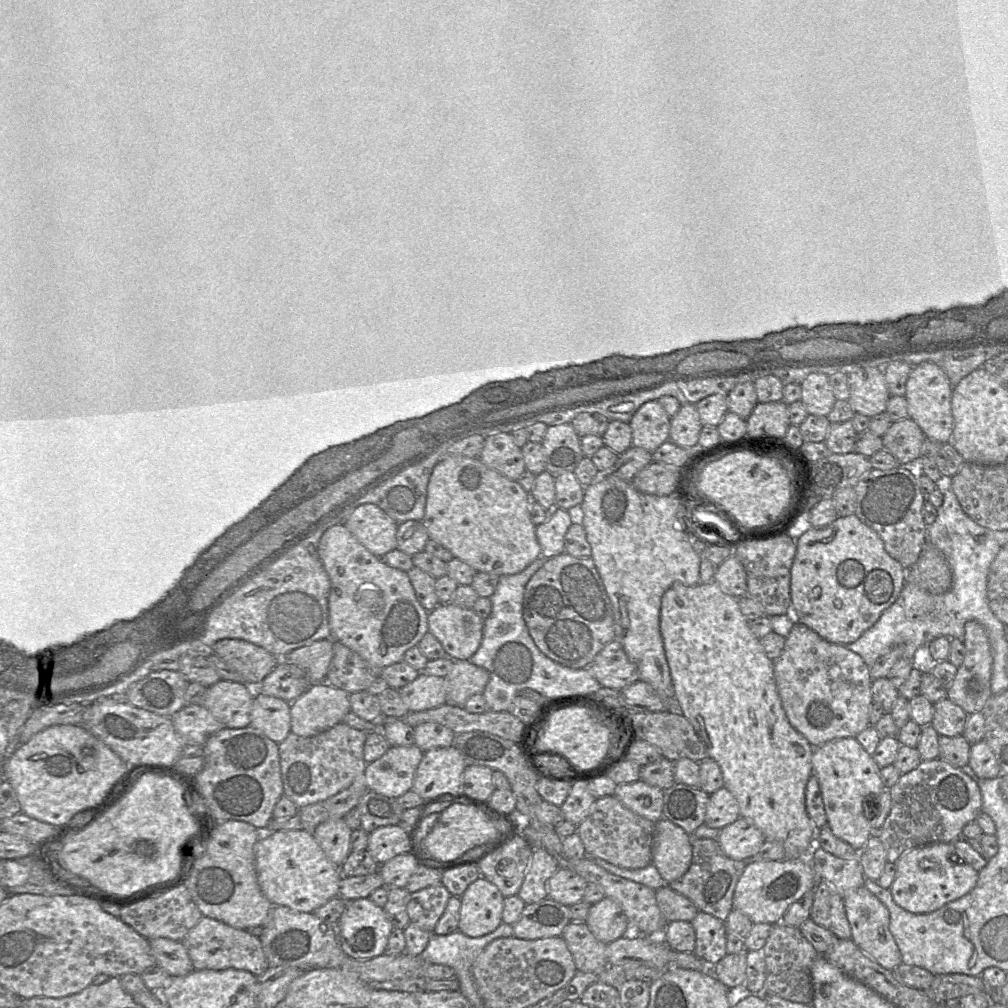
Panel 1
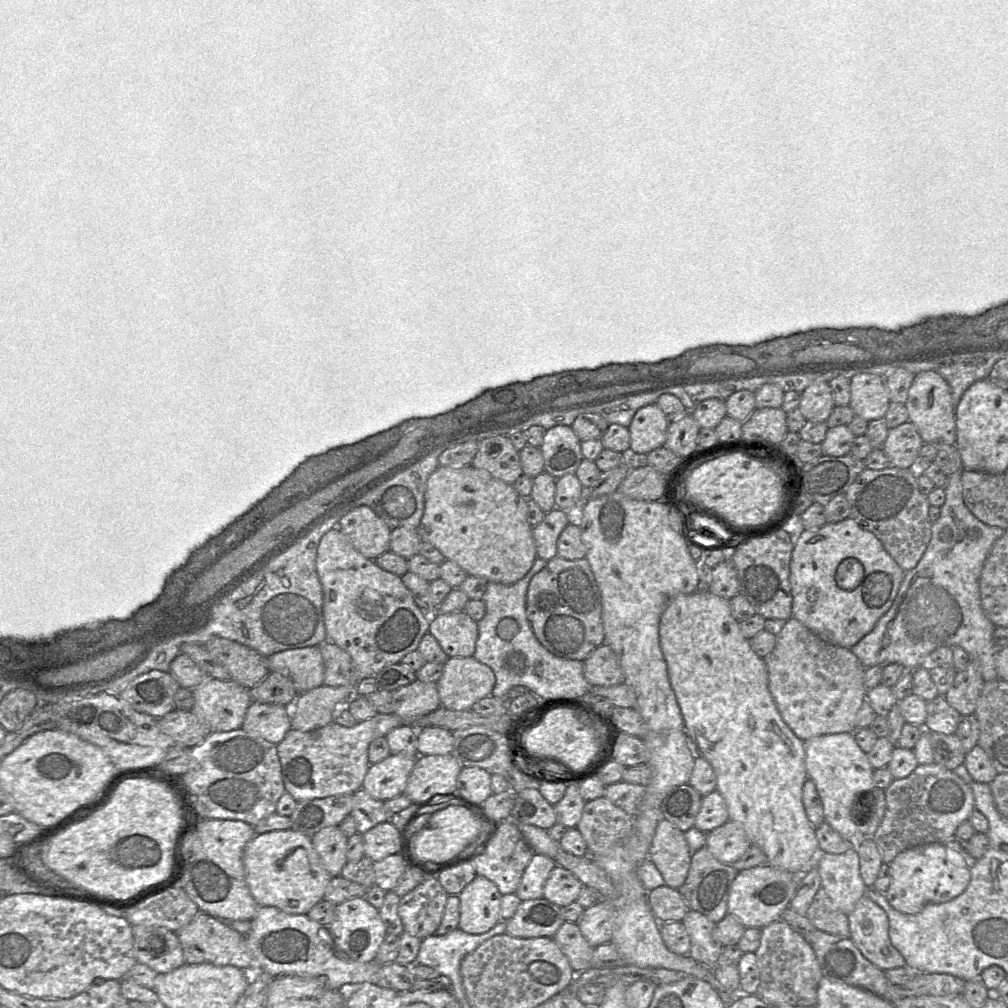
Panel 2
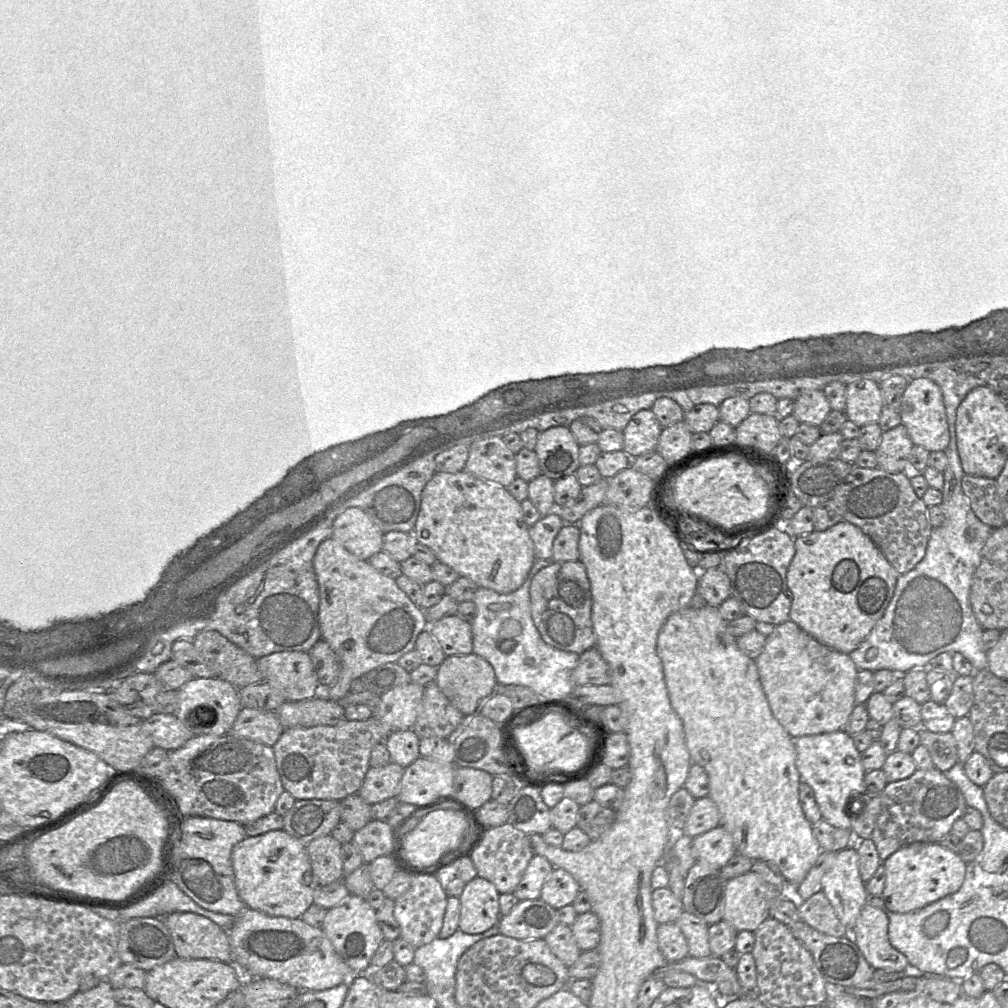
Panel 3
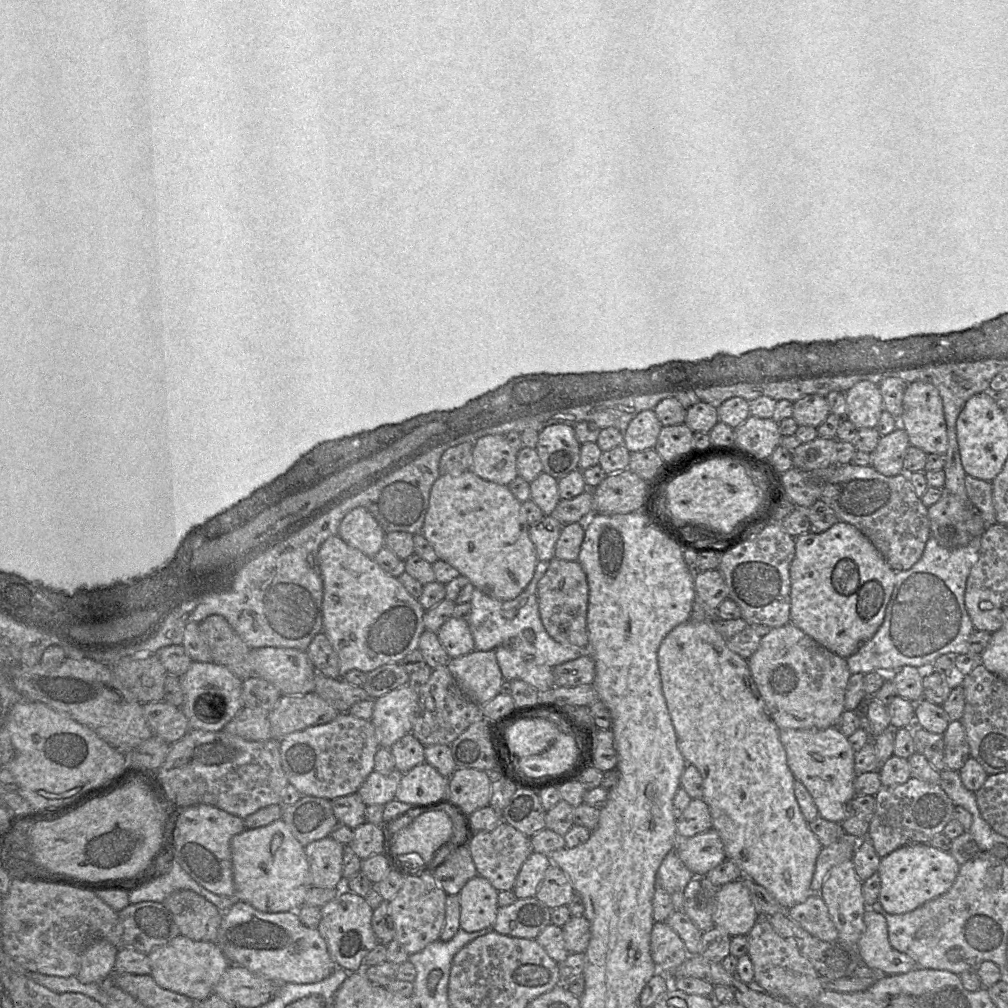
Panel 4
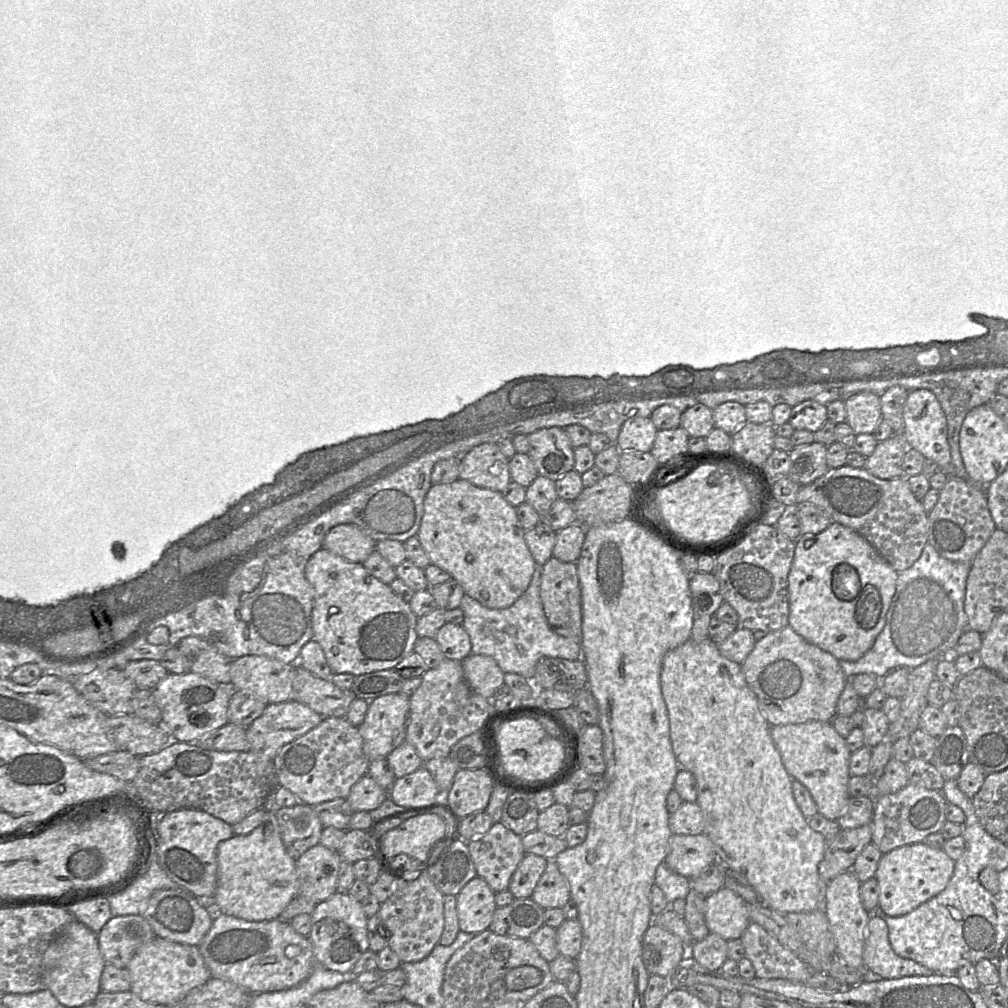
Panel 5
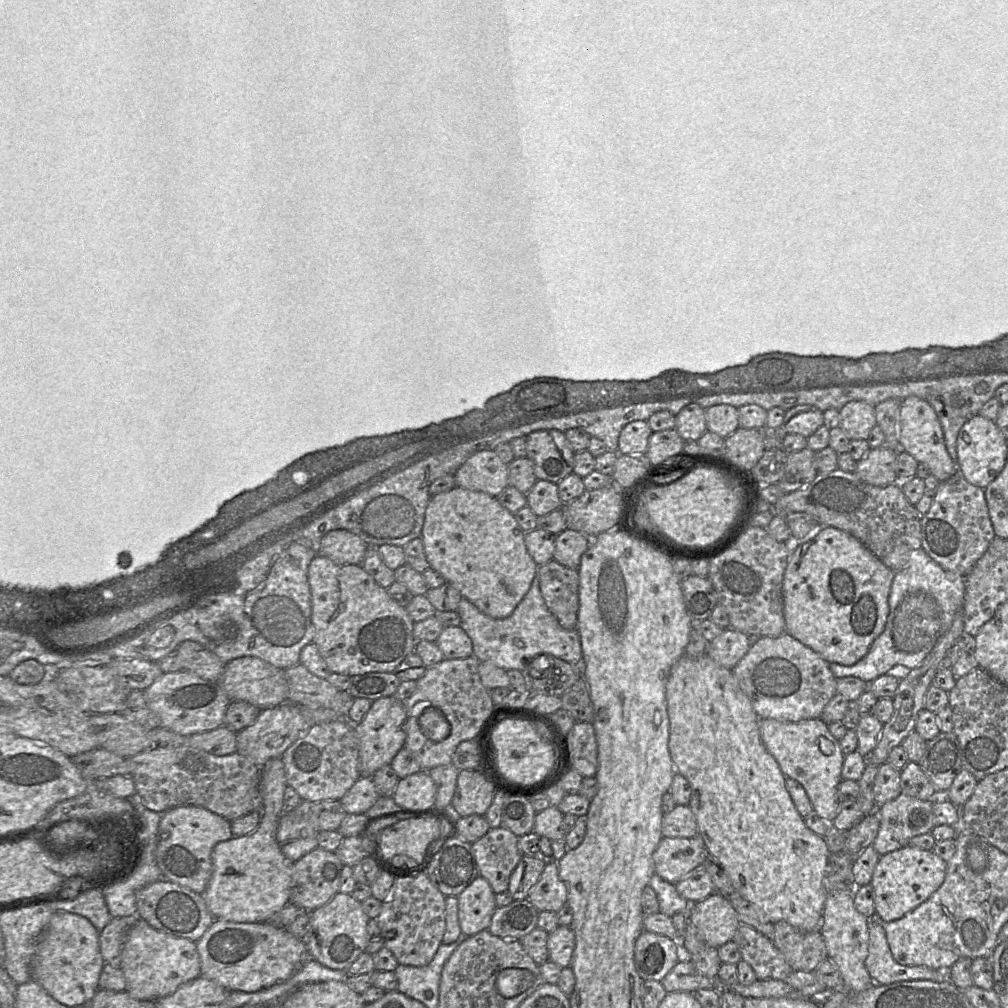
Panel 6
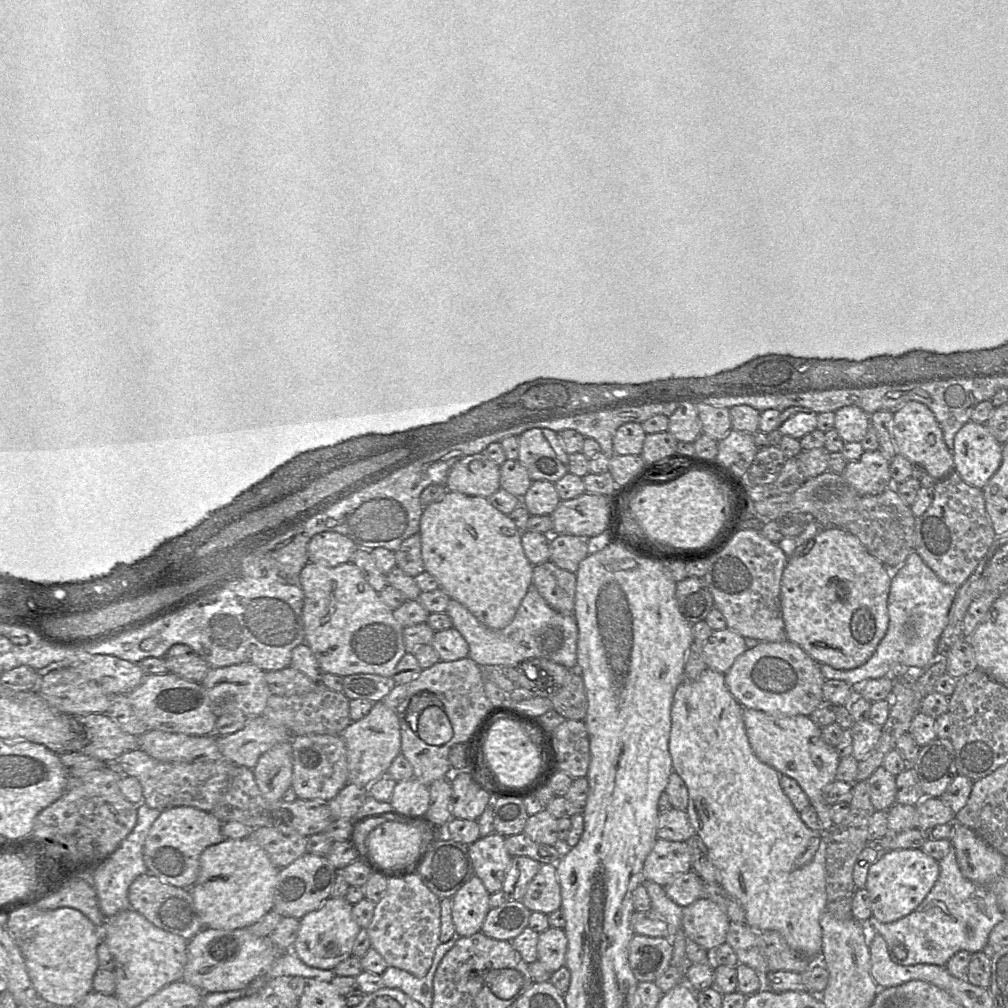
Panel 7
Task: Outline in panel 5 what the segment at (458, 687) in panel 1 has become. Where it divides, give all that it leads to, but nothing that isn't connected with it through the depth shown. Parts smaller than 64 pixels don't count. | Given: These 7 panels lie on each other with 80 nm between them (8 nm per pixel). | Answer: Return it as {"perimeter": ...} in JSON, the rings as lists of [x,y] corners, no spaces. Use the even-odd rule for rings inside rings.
{"perimeter":[[[470,654],[461,663],[469,687],[486,699],[493,699],[496,690],[504,684],[505,675],[495,659],[488,655]]]}

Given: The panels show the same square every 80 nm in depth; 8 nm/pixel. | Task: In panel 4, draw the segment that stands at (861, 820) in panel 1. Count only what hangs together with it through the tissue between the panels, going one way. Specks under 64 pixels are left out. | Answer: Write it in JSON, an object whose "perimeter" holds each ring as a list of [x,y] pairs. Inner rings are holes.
{"perimeter":[[[836,726],[826,729],[780,729],[780,741],[786,751],[787,764],[795,780],[799,780],[809,791],[818,809],[819,816],[825,820],[842,823],[851,816],[851,807],[847,802],[855,796],[854,780],[857,776],[855,764],[855,751],[851,747],[848,737],[841,733]]]}

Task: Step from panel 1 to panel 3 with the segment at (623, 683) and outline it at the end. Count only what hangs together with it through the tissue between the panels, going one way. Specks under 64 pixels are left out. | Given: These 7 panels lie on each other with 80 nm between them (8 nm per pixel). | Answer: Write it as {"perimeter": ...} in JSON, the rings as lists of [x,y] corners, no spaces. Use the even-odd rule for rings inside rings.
{"perimeter":[[[596,647],[579,655],[578,664],[571,673],[571,681],[579,686],[610,684],[609,666]]]}

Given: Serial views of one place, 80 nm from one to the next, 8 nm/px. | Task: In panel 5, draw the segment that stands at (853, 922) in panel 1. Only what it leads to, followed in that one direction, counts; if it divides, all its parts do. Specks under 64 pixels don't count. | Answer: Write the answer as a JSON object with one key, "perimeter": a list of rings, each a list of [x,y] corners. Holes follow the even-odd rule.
{"perimeter":[[[870,915],[868,921],[862,958],[863,965],[869,969],[870,974],[882,979],[928,976],[933,973],[927,967],[894,952],[889,943],[886,922],[875,915]]]}

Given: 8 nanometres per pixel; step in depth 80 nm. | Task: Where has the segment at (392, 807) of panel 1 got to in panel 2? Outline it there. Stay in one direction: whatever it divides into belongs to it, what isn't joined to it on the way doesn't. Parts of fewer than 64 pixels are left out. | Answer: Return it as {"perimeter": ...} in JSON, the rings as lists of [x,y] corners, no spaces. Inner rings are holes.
{"perimeter":[[[364,789],[354,792],[352,796],[350,815],[354,818],[356,830],[360,834],[366,833],[380,823],[389,822],[395,814],[385,809],[384,801],[374,799]]]}

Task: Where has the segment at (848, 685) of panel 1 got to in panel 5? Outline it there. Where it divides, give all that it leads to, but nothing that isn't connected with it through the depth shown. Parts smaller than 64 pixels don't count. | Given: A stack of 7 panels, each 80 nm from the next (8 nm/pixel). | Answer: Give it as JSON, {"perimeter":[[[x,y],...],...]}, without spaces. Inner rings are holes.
{"perimeter":[[[790,626],[768,632],[757,641],[751,653],[741,663],[741,670],[757,698],[760,713],[771,726],[806,723],[811,720],[831,722],[837,715],[837,702],[848,680],[838,659],[805,640]]]}

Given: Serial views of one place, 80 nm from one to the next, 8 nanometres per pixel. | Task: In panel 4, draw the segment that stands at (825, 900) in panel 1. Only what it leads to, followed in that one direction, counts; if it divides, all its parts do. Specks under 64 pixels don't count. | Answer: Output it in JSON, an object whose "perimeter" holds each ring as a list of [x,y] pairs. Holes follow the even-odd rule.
{"perimeter":[[[811,894],[804,902],[794,905],[787,915],[809,934],[822,941],[833,942],[839,937],[828,908],[819,894]]]}

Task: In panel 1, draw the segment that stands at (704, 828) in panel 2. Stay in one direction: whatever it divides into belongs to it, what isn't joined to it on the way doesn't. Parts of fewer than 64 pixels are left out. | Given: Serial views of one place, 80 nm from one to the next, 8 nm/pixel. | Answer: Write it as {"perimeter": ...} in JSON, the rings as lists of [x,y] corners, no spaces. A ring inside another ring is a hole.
{"perimeter":[[[724,786],[709,796],[704,820],[708,827],[721,829],[739,817],[738,802]]]}

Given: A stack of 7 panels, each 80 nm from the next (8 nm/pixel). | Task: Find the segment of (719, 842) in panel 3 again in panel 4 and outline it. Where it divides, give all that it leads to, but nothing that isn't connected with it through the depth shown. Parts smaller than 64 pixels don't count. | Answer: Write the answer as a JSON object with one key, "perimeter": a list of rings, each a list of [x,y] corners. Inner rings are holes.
{"perimeter":[[[712,828],[689,838],[678,839],[675,850],[693,874],[706,875],[726,859],[722,840]]]}

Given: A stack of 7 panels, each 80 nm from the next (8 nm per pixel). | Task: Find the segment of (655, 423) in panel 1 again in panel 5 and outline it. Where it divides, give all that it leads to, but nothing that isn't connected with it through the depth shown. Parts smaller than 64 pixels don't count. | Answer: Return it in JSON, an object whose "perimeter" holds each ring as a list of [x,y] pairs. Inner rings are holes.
{"perimeter":[[[650,417],[628,420],[622,426],[616,446],[622,452],[650,452],[657,432]]]}

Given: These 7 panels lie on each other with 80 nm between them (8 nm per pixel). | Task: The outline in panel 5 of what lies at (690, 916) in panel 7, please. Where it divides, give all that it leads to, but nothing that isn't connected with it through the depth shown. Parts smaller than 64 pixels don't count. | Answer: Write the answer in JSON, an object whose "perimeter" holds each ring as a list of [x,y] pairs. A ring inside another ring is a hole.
{"perimeter":[[[722,887],[705,899],[705,922],[710,933],[726,941],[740,939],[751,923],[747,903],[732,890]]]}

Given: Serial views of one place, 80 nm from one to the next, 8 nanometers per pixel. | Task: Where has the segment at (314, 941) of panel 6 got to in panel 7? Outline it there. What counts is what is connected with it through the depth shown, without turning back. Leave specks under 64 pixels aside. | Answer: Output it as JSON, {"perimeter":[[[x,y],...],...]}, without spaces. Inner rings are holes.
{"perimeter":[[[328,898],[319,908],[300,919],[300,928],[292,951],[308,966],[333,970],[352,956],[355,939],[362,929],[354,920],[352,907],[346,898]]]}

